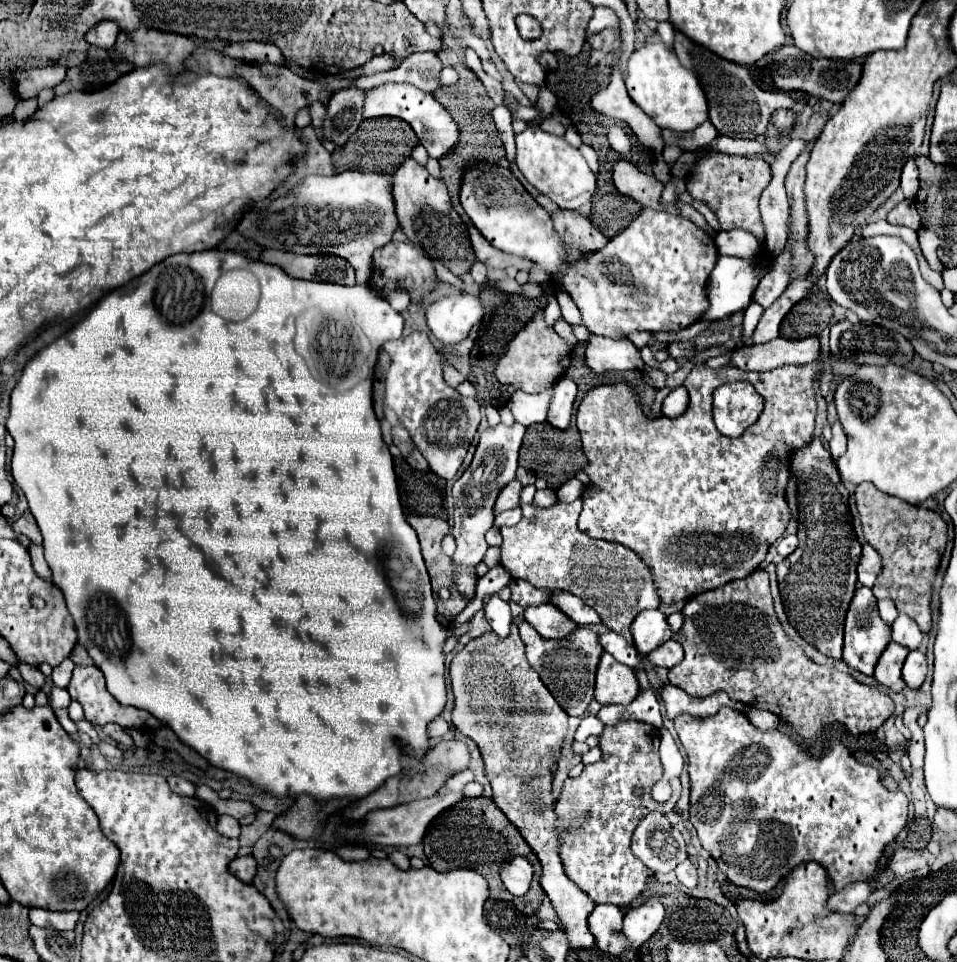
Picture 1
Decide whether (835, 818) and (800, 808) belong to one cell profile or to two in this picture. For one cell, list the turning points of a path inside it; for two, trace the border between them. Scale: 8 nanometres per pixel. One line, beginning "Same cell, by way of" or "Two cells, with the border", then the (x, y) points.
Same cell, by way of (818, 816)

